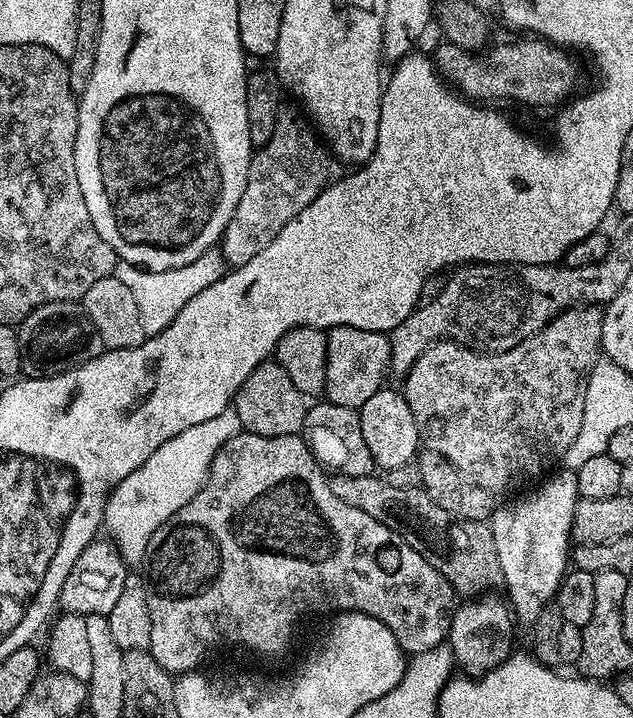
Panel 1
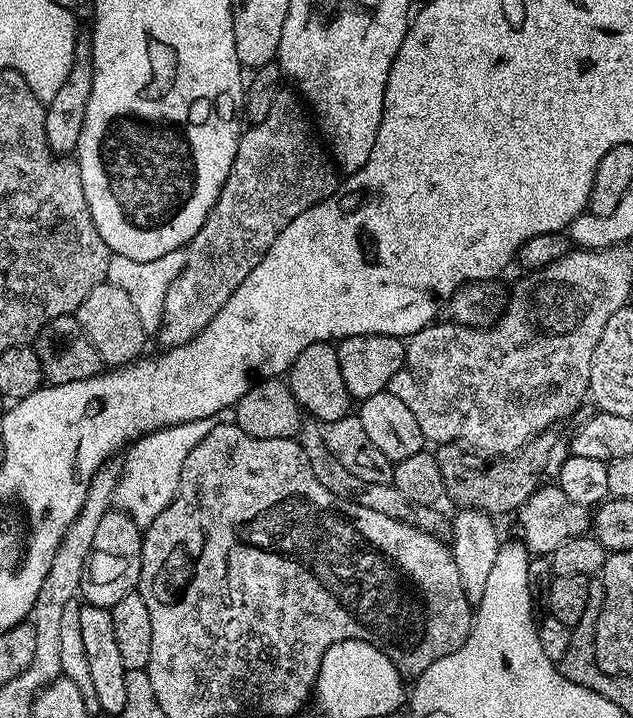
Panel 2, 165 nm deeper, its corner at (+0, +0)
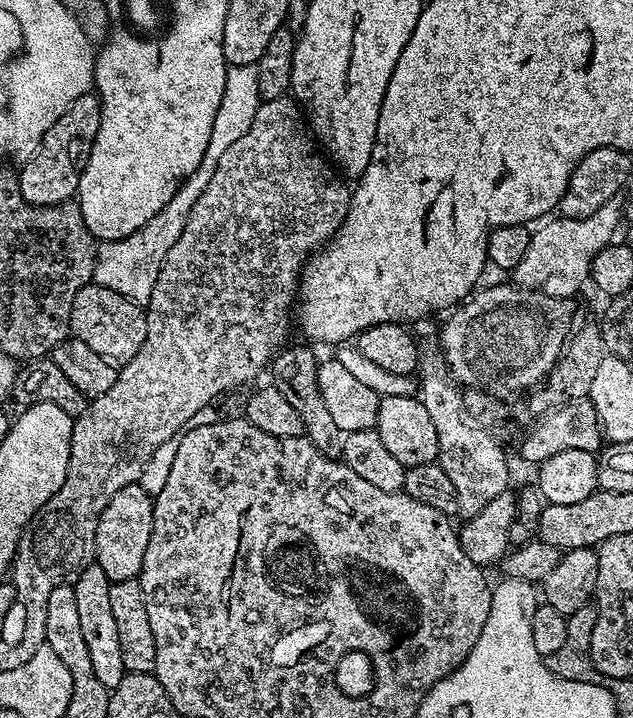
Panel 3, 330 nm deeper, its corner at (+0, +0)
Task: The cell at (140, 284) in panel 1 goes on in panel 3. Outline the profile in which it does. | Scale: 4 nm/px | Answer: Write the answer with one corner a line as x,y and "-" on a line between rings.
182,186
173,193
171,202
164,211
155,213
145,228
140,228
121,240
103,241
96,249
93,281
107,285
110,290
114,290
114,294
122,294
122,298
130,298
136,304
147,306
150,294
154,294
154,282
158,282
158,274
164,265
166,254
174,246
174,242
178,242
194,202
198,202
199,197
198,188

